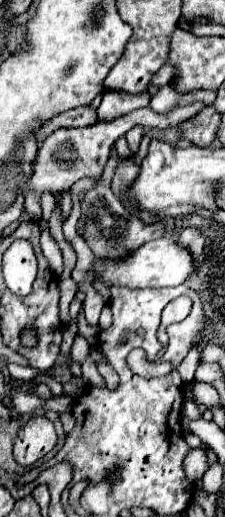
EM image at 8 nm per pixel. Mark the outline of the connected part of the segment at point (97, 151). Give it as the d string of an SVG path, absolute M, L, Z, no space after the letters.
M193 102L187 106L179 106L169 114L157 114L151 108L139 108L133 110L125 116L119 116L111 122L97 122L85 128L61 128L55 130L39 148L37 160L33 164L33 176L31 176L31 184L29 184L29 192L25 198L25 210L33 216L33 220L39 220L41 216L41 206L37 200L39 192L51 192L51 194L59 194L63 190L69 190L77 180L81 178L97 178L103 174L103 168L109 160L107 152L113 146L113 142L117 138L121 138L123 134L127 134L135 124L141 124L143 128L169 128L175 124L185 122L187 118L193 118L195 114L199 114L203 108L207 108L205 102Z

